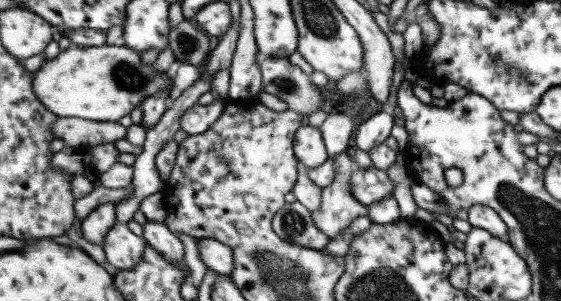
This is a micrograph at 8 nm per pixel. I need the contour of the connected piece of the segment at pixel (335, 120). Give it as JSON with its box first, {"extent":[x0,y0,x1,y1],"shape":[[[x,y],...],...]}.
{"extent":[319,114,355,158],"shape":[[[331,114],[319,126],[319,134],[323,138],[323,146],[329,158],[339,156],[349,150],[349,138],[355,128],[355,118],[351,114]]]}

